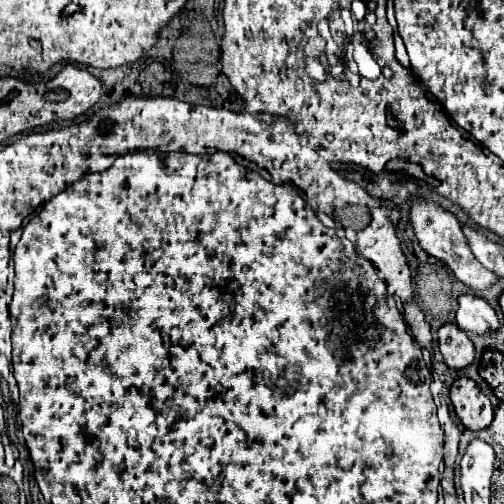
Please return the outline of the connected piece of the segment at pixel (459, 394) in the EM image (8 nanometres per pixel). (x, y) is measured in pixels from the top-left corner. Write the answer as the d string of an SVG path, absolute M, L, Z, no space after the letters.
M457 378L451 386L451 402L465 428L477 432L491 424L493 406L475 380Z

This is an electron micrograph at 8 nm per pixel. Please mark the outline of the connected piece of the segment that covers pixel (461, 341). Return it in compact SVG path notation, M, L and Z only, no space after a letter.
M453 322L443 324L439 328L437 336L439 336L439 350L449 368L459 370L473 362L473 358L475 358L473 342L469 340L467 332L459 330L457 324L453 324Z

